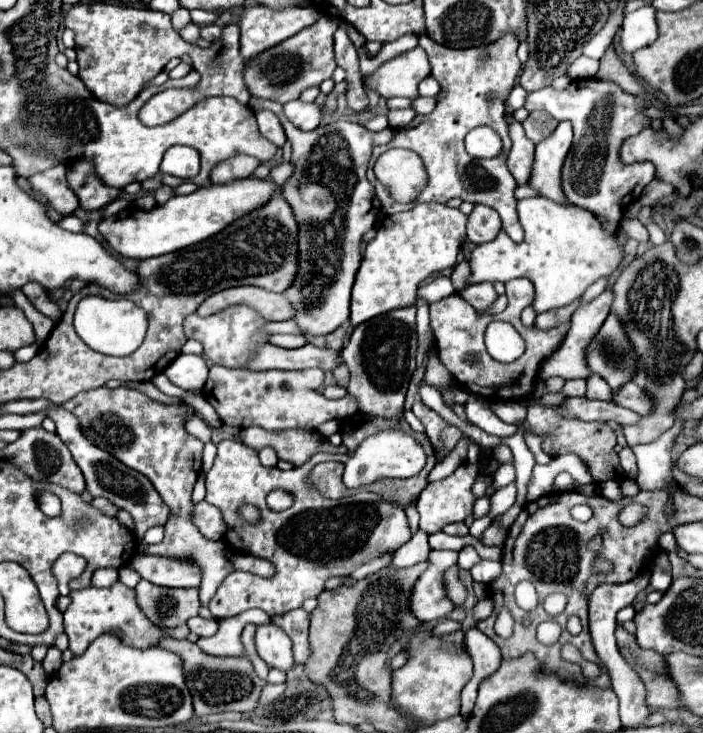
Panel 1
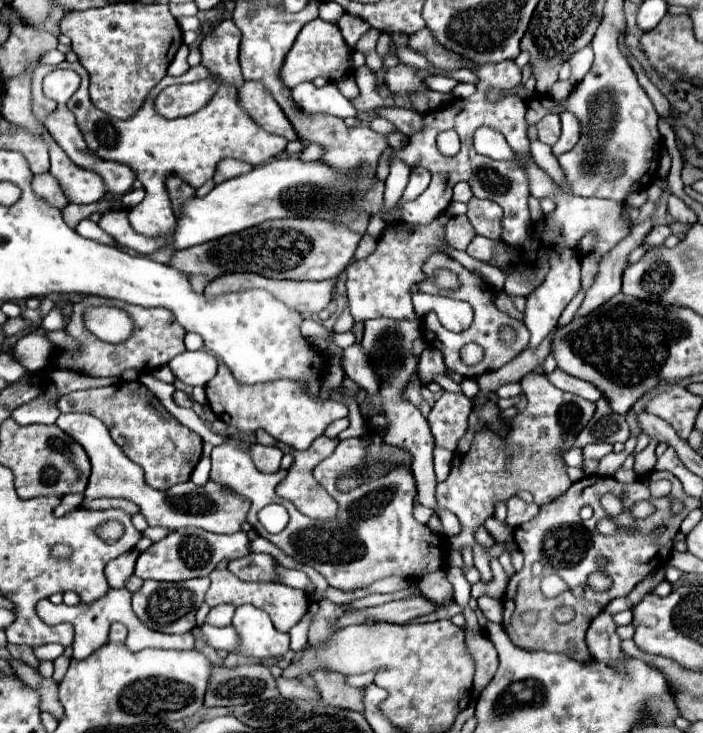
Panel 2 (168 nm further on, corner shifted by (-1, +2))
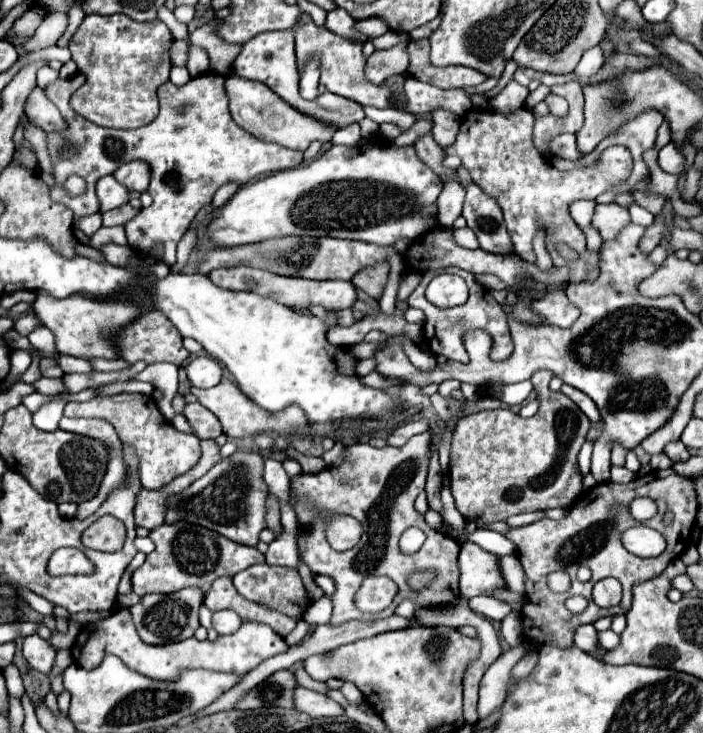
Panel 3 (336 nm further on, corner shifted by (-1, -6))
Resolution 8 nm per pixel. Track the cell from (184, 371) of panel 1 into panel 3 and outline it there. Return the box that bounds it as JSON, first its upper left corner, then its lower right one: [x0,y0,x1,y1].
[185,355,223,387]

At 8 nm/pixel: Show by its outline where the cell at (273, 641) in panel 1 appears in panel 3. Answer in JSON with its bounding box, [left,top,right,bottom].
[71,607,289,681]

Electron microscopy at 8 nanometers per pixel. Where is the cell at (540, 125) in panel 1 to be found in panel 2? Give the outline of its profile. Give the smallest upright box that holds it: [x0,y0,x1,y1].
[537,113,561,145]

